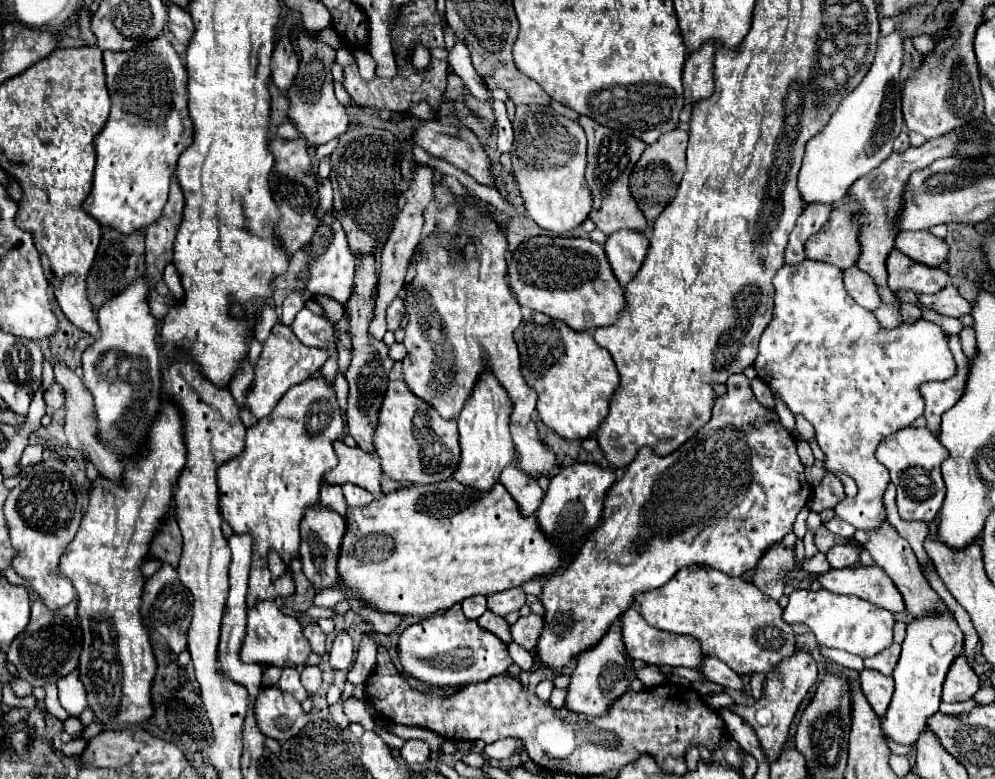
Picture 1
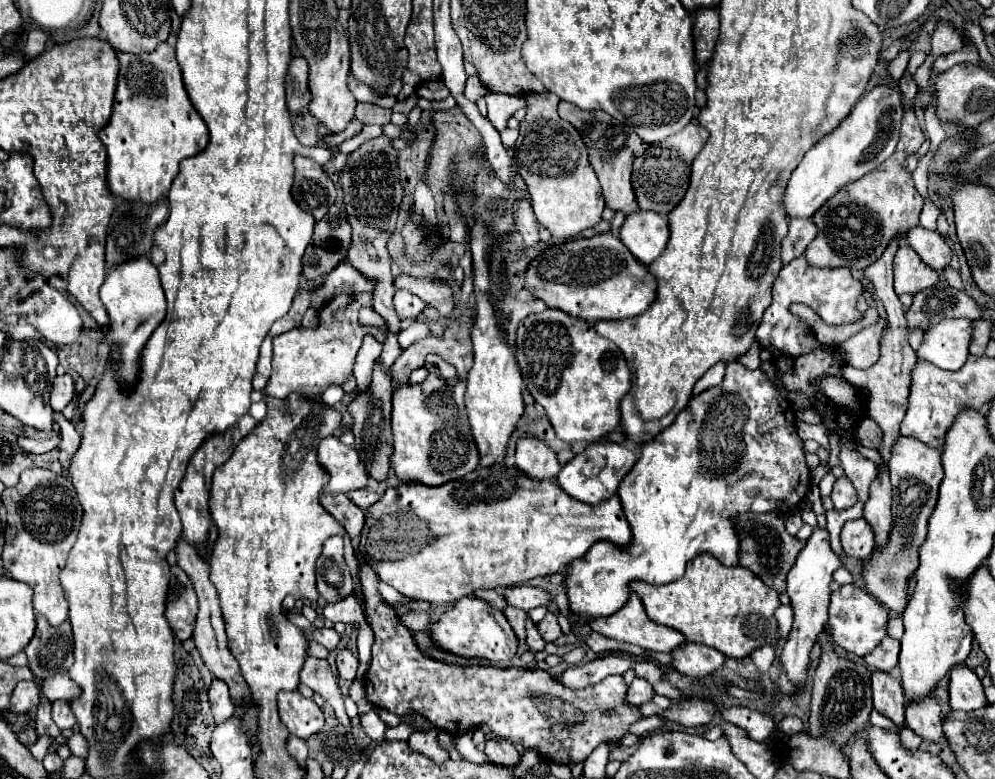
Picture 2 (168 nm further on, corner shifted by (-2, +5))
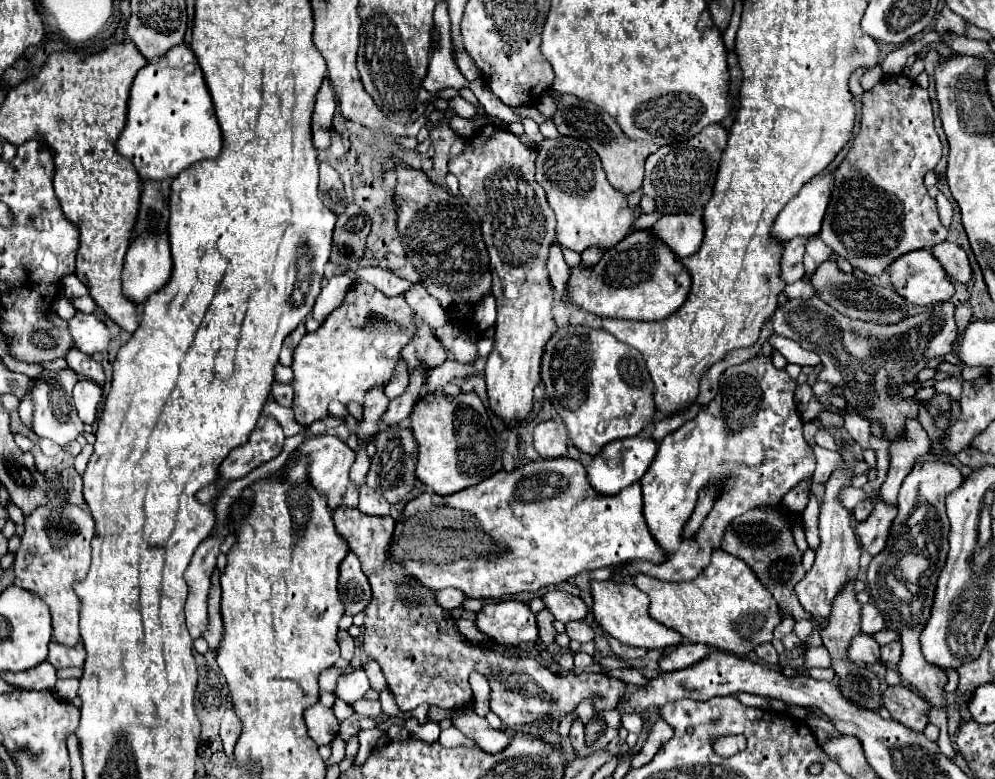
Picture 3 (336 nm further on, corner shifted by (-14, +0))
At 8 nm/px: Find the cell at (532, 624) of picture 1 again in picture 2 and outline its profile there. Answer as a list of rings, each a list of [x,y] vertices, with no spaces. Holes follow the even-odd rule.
[[[547,613],[547,617],[537,625],[537,629],[547,643],[553,643],[555,639],[561,637],[561,627],[559,627],[559,621],[553,613]]]

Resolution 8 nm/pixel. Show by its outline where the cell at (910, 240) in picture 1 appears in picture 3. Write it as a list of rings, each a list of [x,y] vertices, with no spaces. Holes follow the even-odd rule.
[[[939,242],[931,248],[947,276],[955,282],[967,282],[971,278],[971,264],[965,250],[953,242]]]

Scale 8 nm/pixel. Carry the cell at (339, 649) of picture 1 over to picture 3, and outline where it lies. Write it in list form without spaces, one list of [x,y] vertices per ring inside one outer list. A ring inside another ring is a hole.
[[[355,668],[349,674],[339,678],[335,696],[339,696],[345,702],[355,702],[355,700],[361,700],[367,690],[369,690],[369,680],[367,680],[365,670],[363,668]]]

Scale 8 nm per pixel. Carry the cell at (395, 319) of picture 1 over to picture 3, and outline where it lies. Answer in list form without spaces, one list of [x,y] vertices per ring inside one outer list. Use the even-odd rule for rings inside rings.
[[[415,286],[405,294],[407,304],[411,306],[411,310],[423,318],[431,328],[441,328],[447,324],[447,314],[443,310],[443,306],[439,306],[439,302],[423,288],[423,286]]]

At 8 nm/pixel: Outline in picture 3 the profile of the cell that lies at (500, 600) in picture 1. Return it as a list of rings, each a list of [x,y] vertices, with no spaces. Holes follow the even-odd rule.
[[[551,590],[543,596],[543,602],[545,610],[549,610],[555,616],[555,620],[561,622],[583,620],[585,616],[589,616],[589,608],[585,606],[585,602],[579,596],[573,596],[571,592]]]

